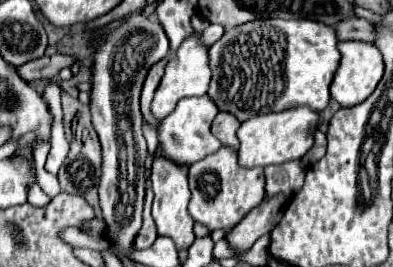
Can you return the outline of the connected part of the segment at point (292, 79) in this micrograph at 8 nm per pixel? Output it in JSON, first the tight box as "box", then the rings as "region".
{"box":[209,19,341,121],"region":[[[259,19],[227,29],[227,33],[209,47],[209,61],[213,71],[209,97],[221,111],[229,111],[239,121],[247,121],[255,115],[285,111],[299,105],[309,105],[315,111],[323,111],[331,101],[329,85],[339,69],[341,53],[337,49],[335,29],[329,25],[303,19]]]}

